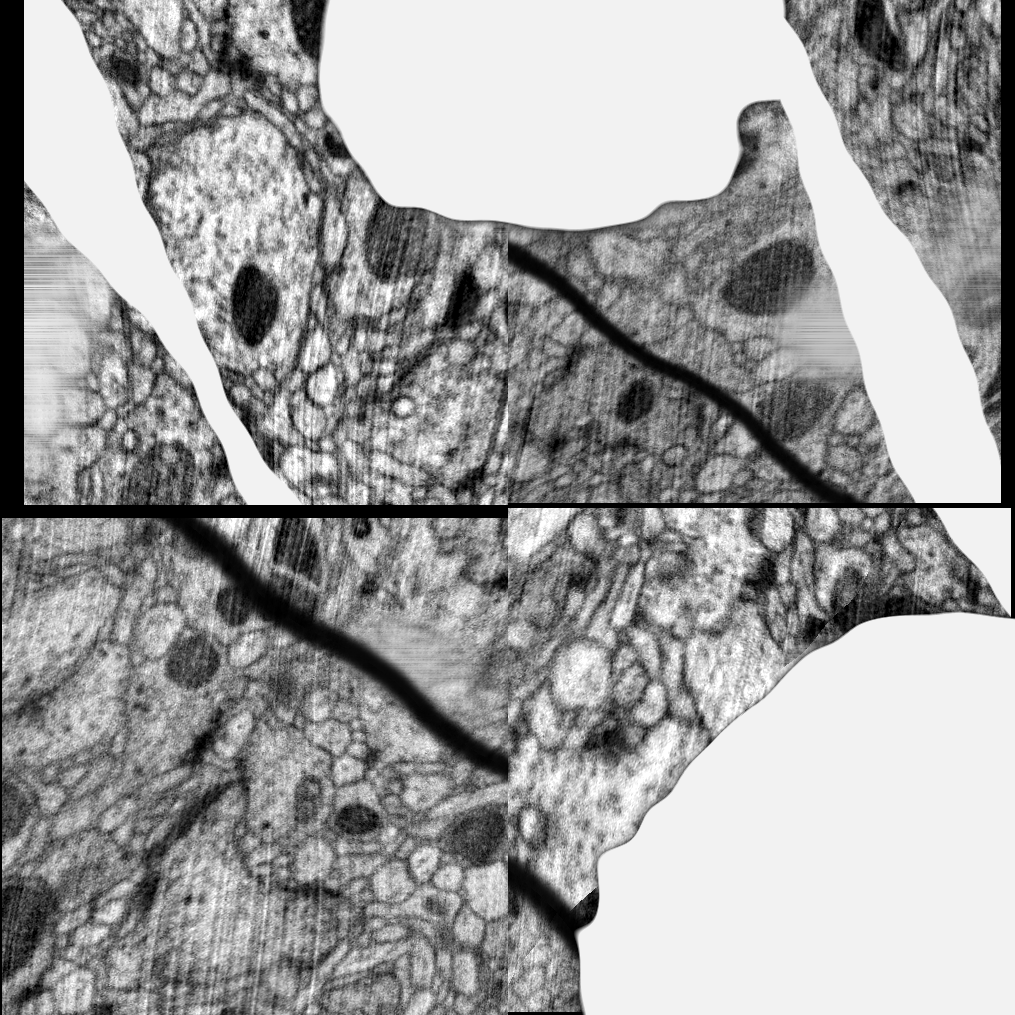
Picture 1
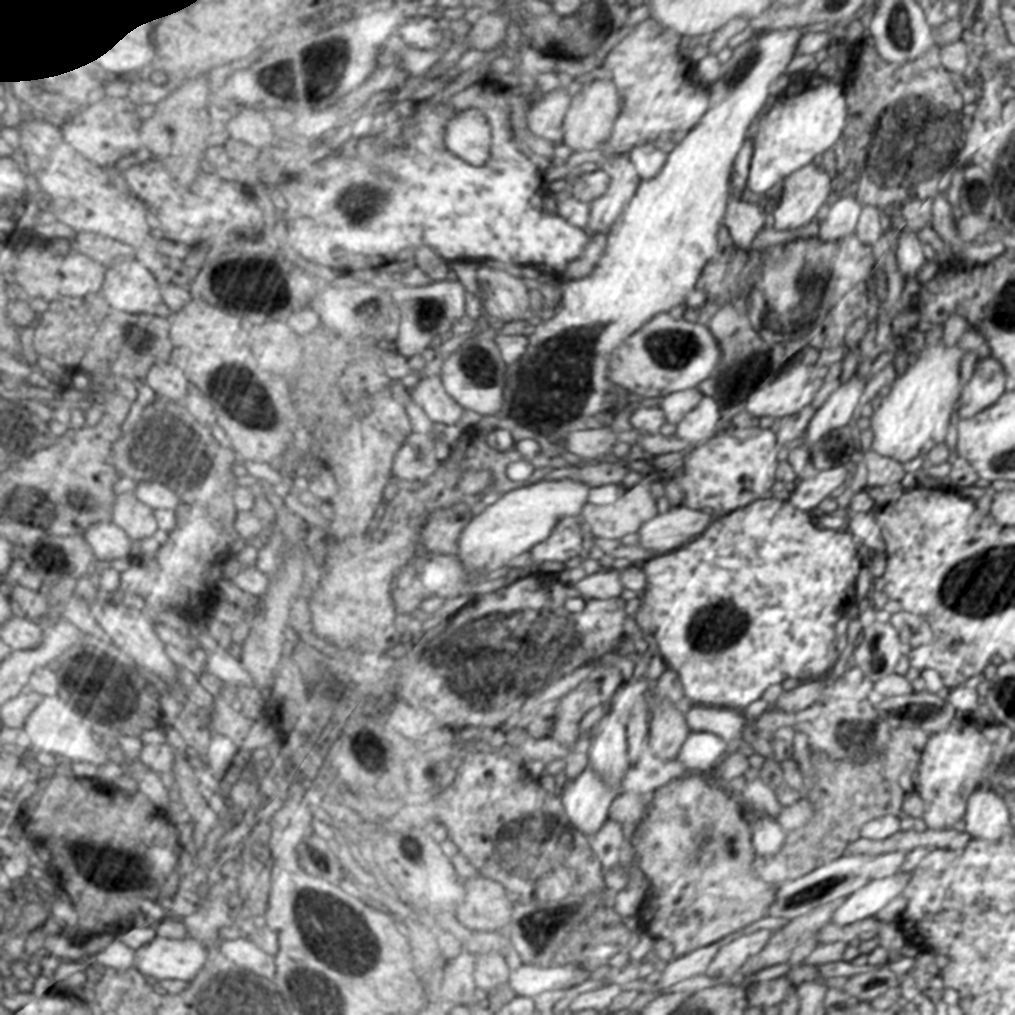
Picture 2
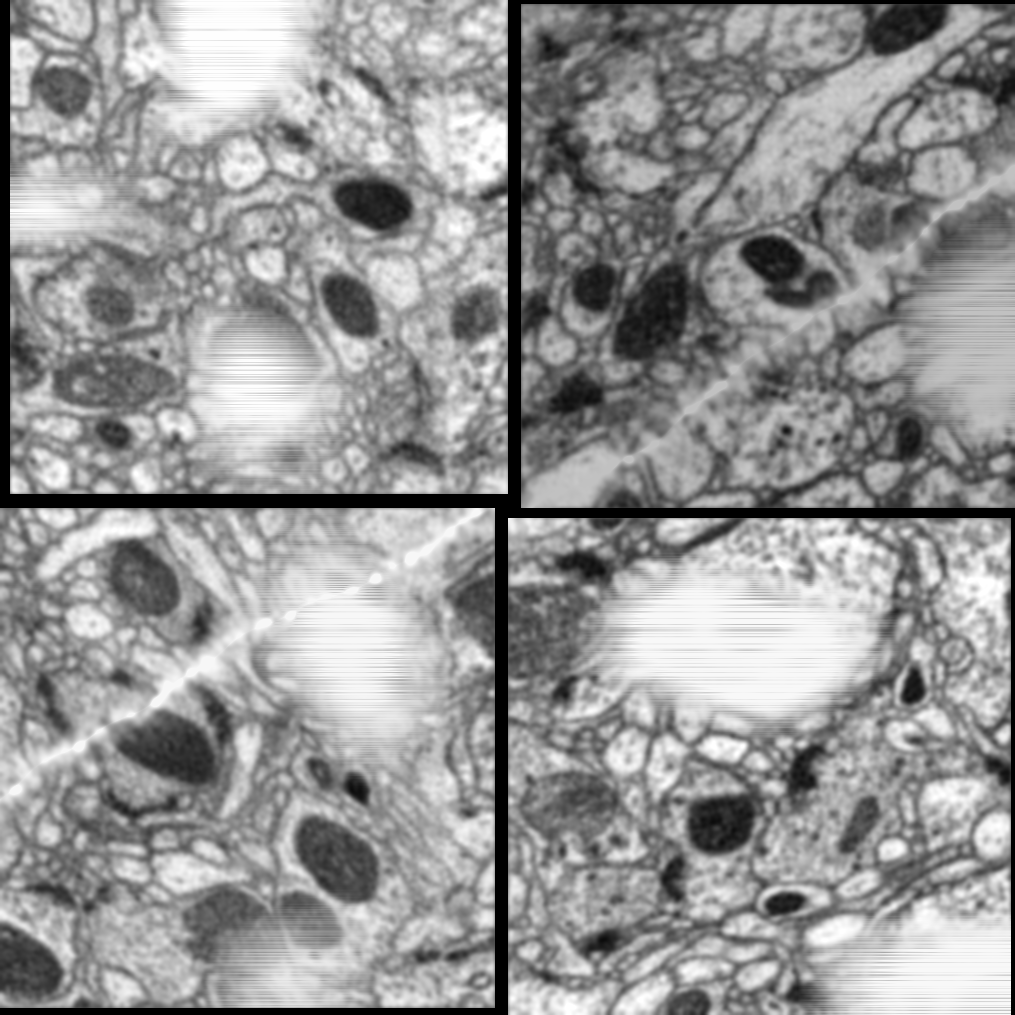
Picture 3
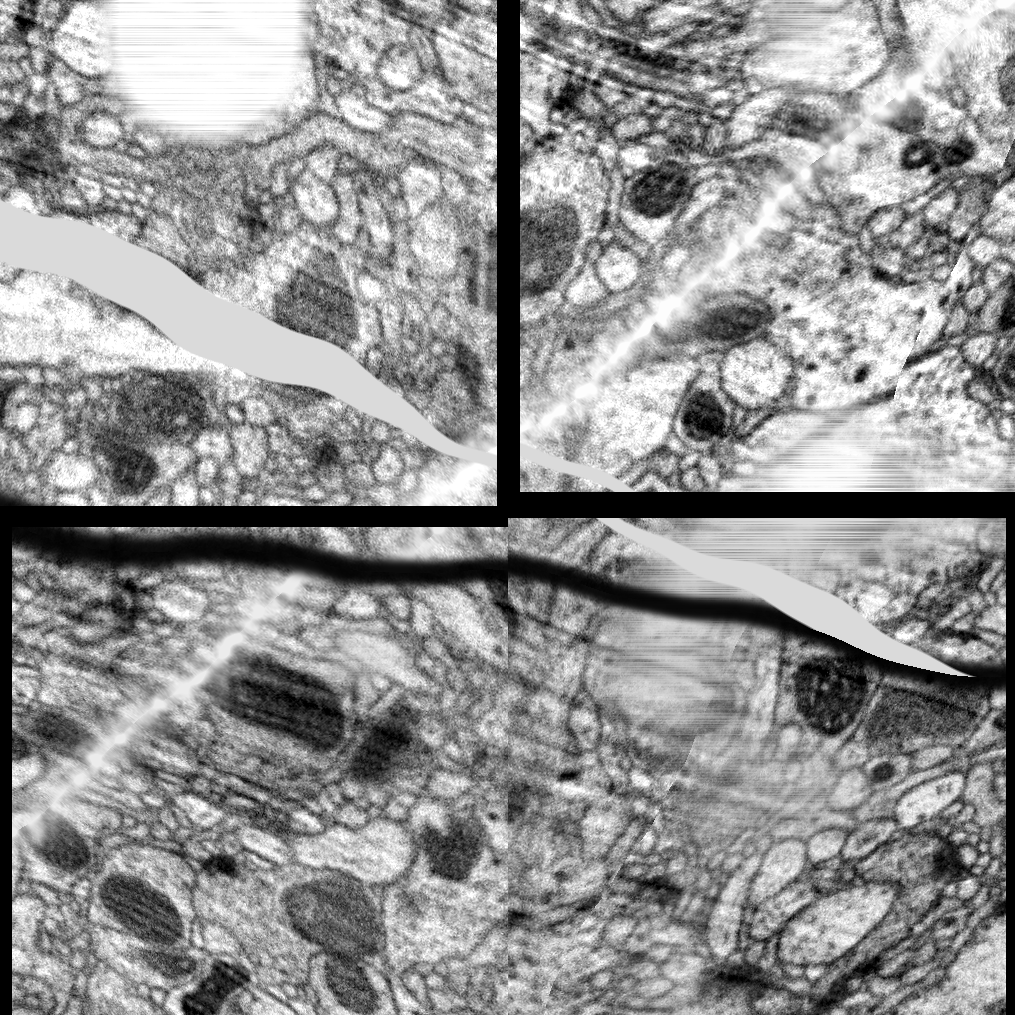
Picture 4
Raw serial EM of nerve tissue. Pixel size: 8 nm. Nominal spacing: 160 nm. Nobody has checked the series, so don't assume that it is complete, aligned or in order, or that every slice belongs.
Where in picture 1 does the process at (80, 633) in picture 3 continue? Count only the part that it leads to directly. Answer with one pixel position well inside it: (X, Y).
(492, 891)

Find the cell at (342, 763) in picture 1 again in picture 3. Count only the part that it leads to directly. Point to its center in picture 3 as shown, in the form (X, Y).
(174, 424)

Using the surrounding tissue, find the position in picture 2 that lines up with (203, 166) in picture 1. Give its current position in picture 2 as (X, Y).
(793, 540)

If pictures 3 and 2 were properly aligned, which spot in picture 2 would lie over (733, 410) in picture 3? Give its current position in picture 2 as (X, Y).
(627, 479)

